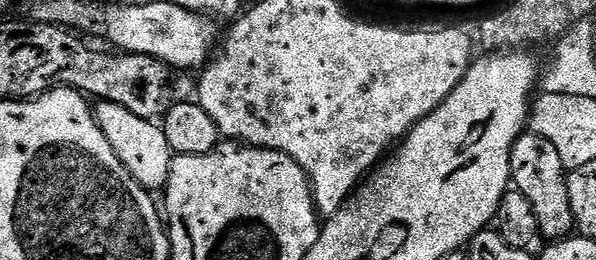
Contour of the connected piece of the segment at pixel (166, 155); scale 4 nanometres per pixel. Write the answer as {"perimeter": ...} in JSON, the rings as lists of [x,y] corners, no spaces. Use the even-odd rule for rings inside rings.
{"perimeter":[[[97,101],[95,116],[103,135],[107,135],[107,143],[111,143],[111,151],[115,151],[115,155],[119,155],[119,163],[123,163],[123,167],[127,167],[130,175],[144,189],[164,190],[169,181],[171,163],[175,156],[172,147],[167,143],[164,128],[150,118],[135,115],[123,107],[119,107],[119,103],[110,101]]]}

